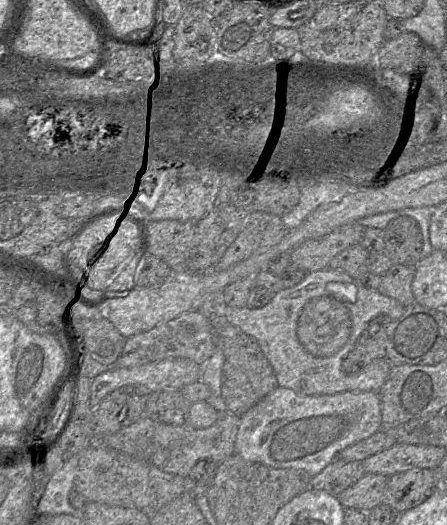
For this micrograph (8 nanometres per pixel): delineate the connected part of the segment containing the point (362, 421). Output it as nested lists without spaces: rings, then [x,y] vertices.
[[[278,386],[240,417],[235,454],[273,468],[303,470],[314,477],[341,451],[381,428],[380,398],[376,392],[308,396]]]

